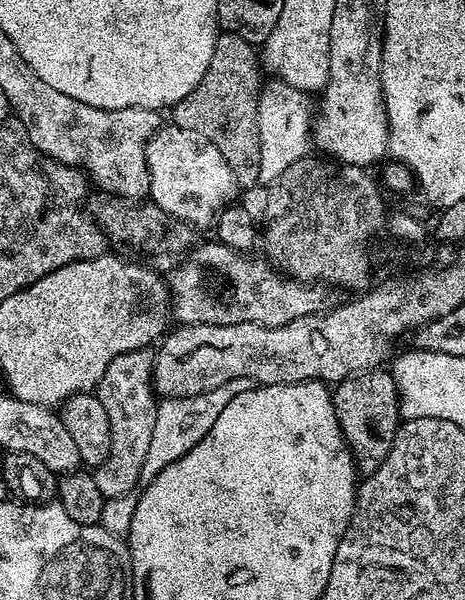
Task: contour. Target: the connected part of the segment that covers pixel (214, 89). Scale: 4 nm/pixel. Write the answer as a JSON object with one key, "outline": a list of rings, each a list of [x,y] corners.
{"outline":[[[227,32],[217,33],[214,56],[206,67],[206,76],[182,100],[171,107],[171,121],[183,130],[198,132],[222,152],[230,172],[234,172],[237,187],[259,183],[261,149],[258,134],[258,102],[262,85],[262,62],[255,45],[242,36]]]}

